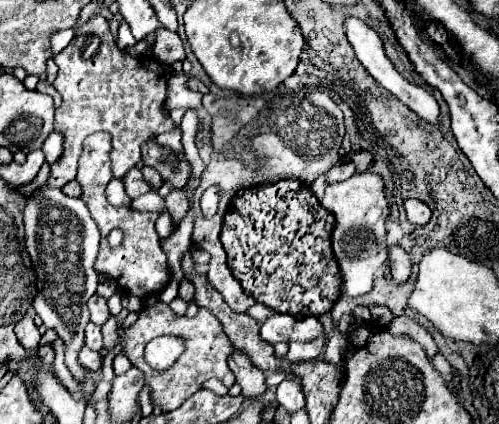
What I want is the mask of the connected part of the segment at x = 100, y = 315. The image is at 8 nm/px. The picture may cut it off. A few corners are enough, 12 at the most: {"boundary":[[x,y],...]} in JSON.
{"boundary":[[93,294],[87,302],[91,320],[99,326],[109,318],[107,298]]}

